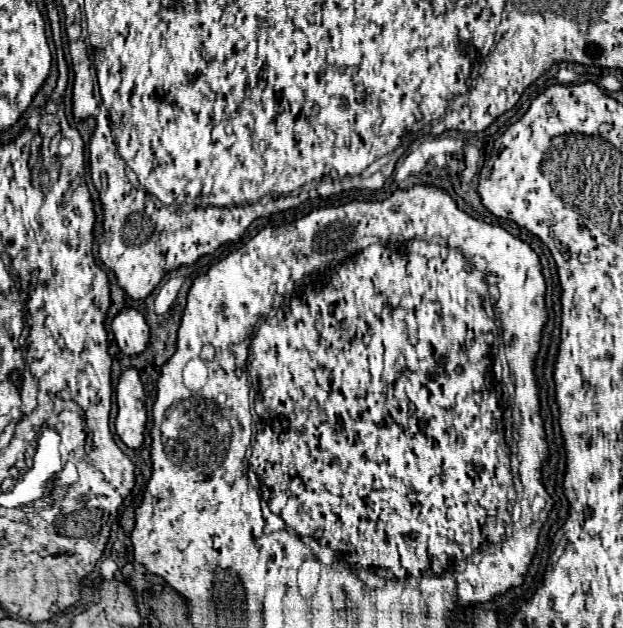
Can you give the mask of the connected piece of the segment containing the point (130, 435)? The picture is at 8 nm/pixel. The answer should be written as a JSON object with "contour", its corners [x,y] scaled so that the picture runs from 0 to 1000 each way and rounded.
{"contour":[[[207,584],[194,594],[188,610],[188,667],[185,686],[197,699],[197,705],[210,715],[223,715],[230,709],[230,686],[236,674],[233,658],[233,623],[223,604],[220,588]]]}

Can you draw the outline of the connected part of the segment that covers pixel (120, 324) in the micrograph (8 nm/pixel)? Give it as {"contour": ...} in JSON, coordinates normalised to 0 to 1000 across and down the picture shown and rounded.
{"contour":[[[201,489],[181,505],[178,527],[188,540],[191,556],[201,565],[220,565],[239,546],[239,518],[233,514],[230,502],[213,489]]]}

